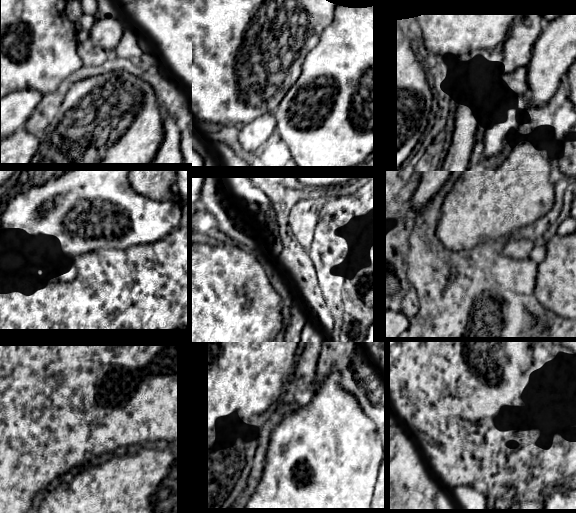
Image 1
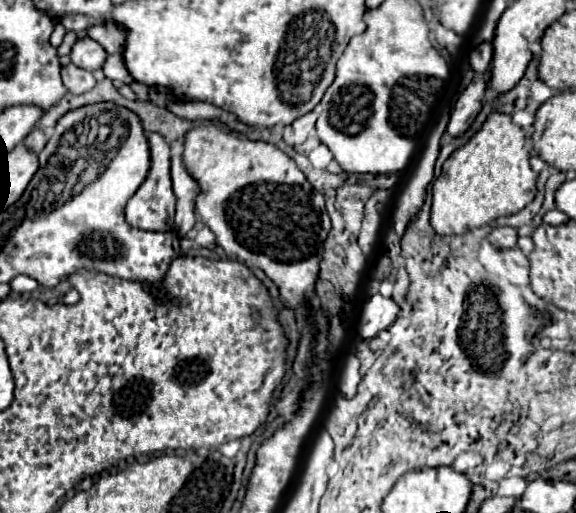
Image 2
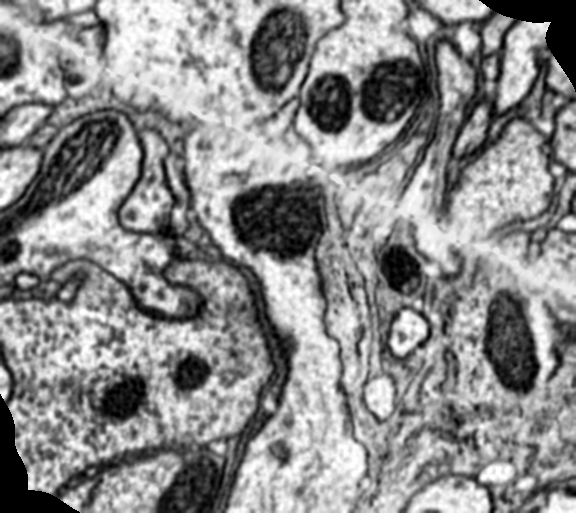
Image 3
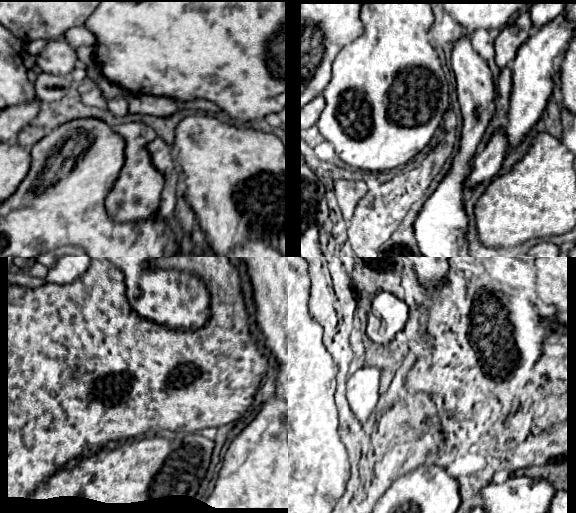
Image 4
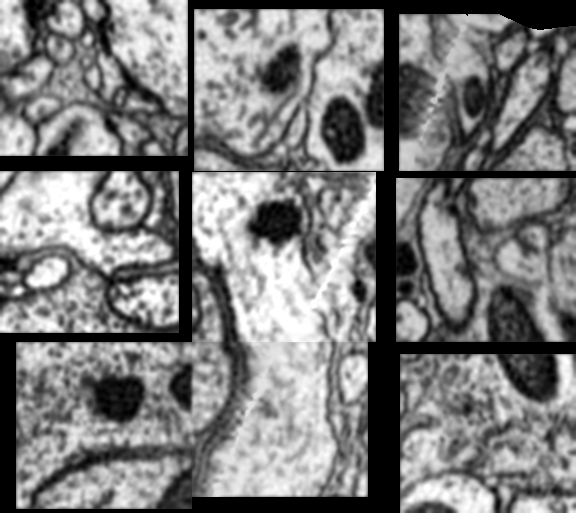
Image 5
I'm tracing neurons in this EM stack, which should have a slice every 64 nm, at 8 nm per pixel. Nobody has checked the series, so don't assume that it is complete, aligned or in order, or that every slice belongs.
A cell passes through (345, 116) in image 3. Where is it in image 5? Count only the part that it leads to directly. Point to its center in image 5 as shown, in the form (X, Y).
(370, 94)

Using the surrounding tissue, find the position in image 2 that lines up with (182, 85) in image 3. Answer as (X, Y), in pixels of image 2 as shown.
(206, 92)

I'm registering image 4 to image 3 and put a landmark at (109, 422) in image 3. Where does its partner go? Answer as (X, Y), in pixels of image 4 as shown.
(100, 410)

